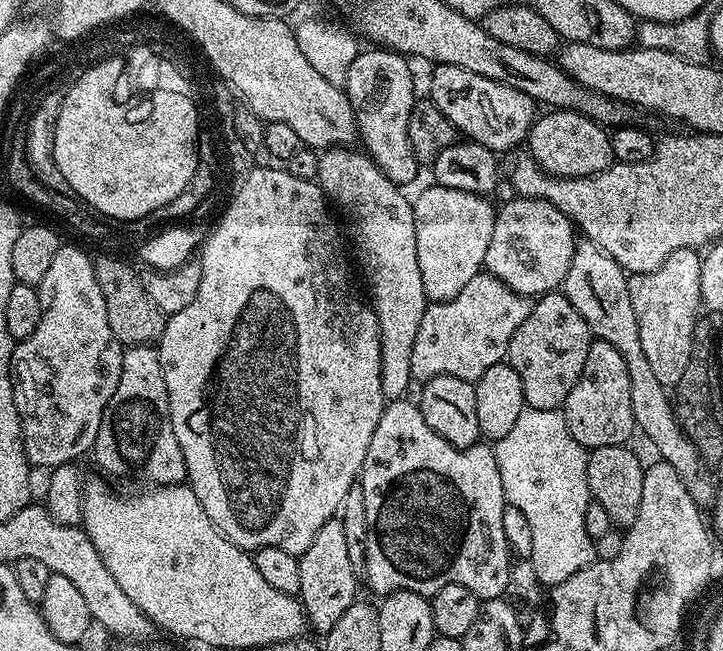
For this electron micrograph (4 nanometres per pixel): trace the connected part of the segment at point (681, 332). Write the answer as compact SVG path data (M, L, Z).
M697 249L674 250L674 254L670 254L670 258L666 258L666 262L662 262L662 266L658 266L656 270L633 272L628 277L630 302L634 302L634 318L638 318L638 338L642 338L642 351L646 353L646 358L654 370L654 375L657 376L658 382L662 382L664 387L669 390L675 389L682 374L686 374L686 366L690 366L694 355L694 341L698 327L696 315L702 312L700 303L701 259L701 253Z

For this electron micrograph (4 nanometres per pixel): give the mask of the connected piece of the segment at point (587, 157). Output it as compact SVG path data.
M548 110L537 115L526 141L527 155L533 156L538 166L551 176L589 176L606 170L613 164L610 135L595 120L581 112Z

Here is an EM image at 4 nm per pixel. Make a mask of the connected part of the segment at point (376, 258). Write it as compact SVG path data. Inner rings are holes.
M337 146L319 153L315 179L329 201L341 204L352 219L356 231L356 256L368 283L367 295L376 311L380 327L380 377L385 401L399 400L414 377L410 370L410 353L422 314L429 298L418 270L418 248L414 246L413 201L403 196L401 185L388 180L372 157L363 151L351 152L348 146Z

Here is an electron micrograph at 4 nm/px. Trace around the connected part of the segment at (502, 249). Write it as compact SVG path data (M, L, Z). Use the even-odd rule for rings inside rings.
M525 196L505 199L496 214L484 268L523 296L539 298L552 294L563 285L566 270L570 270L577 239L572 220L558 206Z

